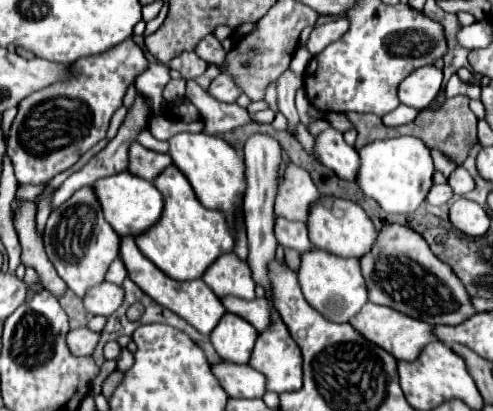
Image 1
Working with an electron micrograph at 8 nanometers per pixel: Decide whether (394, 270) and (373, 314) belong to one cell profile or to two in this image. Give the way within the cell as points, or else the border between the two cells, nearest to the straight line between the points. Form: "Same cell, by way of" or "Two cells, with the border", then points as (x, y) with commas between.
Two cells, with the border (369, 302), (397, 309), (400, 313), (405, 313), (410, 317), (415, 317), (420, 319), (420, 321), (426, 321), (426, 323), (435, 326)

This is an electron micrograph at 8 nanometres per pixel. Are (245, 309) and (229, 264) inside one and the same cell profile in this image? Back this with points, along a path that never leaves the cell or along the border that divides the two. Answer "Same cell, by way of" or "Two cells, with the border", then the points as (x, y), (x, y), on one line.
Two cells, with the border (221, 298), (232, 296), (239, 297), (240, 299), (245, 299), (246, 301), (253, 301), (257, 297)

